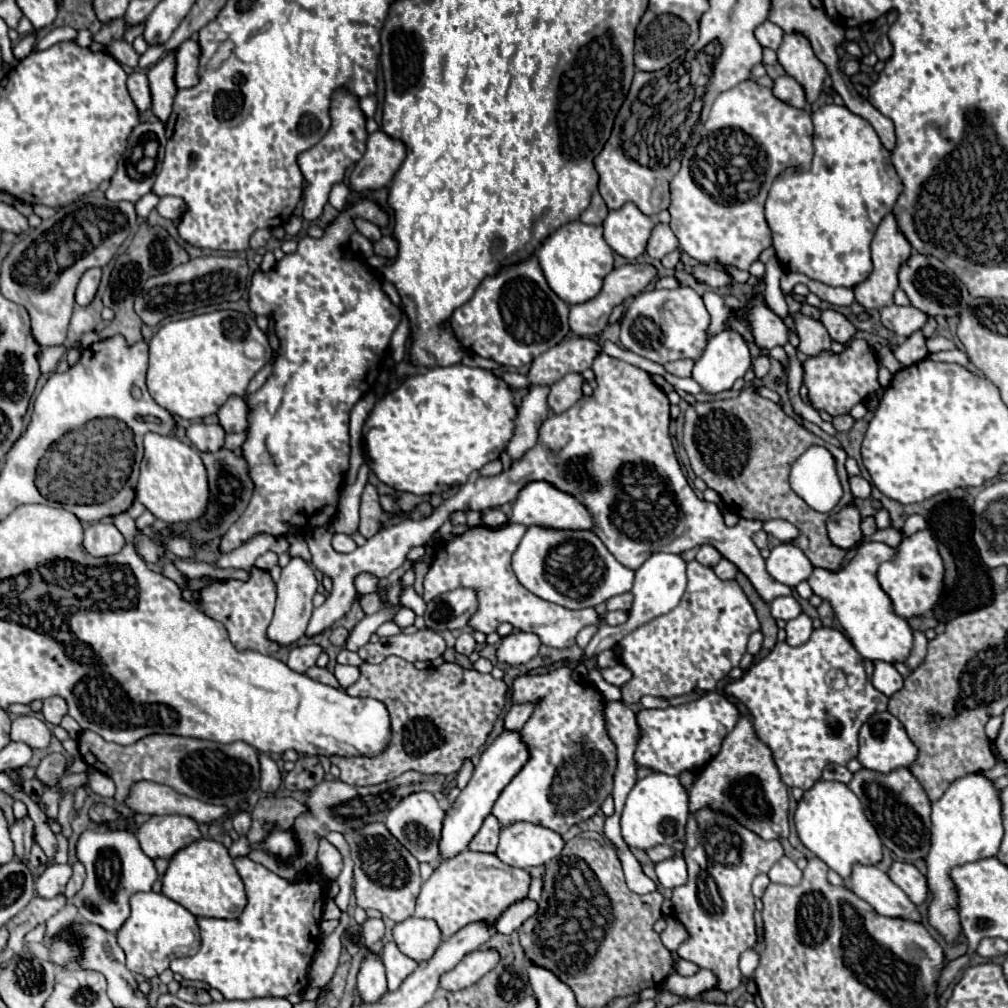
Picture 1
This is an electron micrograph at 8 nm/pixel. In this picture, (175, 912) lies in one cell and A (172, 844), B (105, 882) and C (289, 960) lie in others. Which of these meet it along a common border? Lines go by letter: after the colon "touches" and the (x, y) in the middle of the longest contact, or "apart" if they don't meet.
A: apart
B: touches (130, 907)
C: touches (198, 947)

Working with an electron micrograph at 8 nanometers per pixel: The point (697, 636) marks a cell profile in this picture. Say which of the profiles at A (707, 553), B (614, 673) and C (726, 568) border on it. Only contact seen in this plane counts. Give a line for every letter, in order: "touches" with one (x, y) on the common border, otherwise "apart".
A: touches (703, 564)
B: touches (626, 668)
C: touches (721, 578)

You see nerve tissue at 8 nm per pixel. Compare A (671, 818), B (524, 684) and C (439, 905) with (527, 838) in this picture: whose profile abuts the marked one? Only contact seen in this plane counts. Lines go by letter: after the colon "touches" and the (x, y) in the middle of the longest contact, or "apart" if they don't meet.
A: apart
B: touches (533, 823)
C: touches (508, 864)

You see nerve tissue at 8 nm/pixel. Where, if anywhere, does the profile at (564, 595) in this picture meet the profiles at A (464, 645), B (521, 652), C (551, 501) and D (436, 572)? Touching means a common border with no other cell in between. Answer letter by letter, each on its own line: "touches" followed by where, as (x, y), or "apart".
A: apart
B: apart
C: touches (561, 529)
D: touches (530, 590)

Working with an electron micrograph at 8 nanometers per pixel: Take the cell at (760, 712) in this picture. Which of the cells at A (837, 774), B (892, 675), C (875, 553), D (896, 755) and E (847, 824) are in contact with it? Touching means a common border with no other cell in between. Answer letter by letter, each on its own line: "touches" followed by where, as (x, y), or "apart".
A: touches (831, 764)
B: touches (873, 684)
C: touches (855, 648)
D: touches (858, 743)
E: touches (813, 785)

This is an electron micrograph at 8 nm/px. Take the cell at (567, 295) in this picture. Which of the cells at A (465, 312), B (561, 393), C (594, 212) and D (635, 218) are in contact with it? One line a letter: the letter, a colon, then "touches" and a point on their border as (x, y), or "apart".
A: touches (548, 283)
B: apart
C: touches (589, 224)
D: touches (605, 240)

